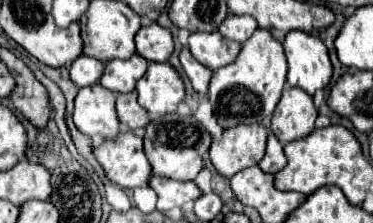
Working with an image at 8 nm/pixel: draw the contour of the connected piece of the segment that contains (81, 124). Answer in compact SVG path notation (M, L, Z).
M102 85L82 87L74 105L74 123L78 131L104 141L118 139L120 119L116 115L114 101L116 93Z

